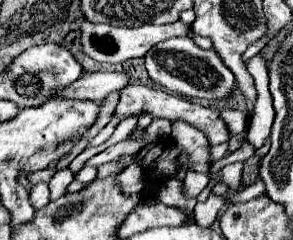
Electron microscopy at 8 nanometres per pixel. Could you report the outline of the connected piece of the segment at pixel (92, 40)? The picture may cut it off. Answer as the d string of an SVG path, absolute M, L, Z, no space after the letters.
M84 21L82 23L82 47L84 47L84 53L90 55L96 61L122 63L122 61L132 59L132 57L144 57L148 49L152 49L154 45L158 45L164 39L186 37L188 31L190 31L190 27L184 25L184 23L180 23L180 21L170 23L170 25L160 25L160 27L146 23L142 27L136 27L136 29L130 29L130 27L114 27L114 25L94 25L94 23Z

